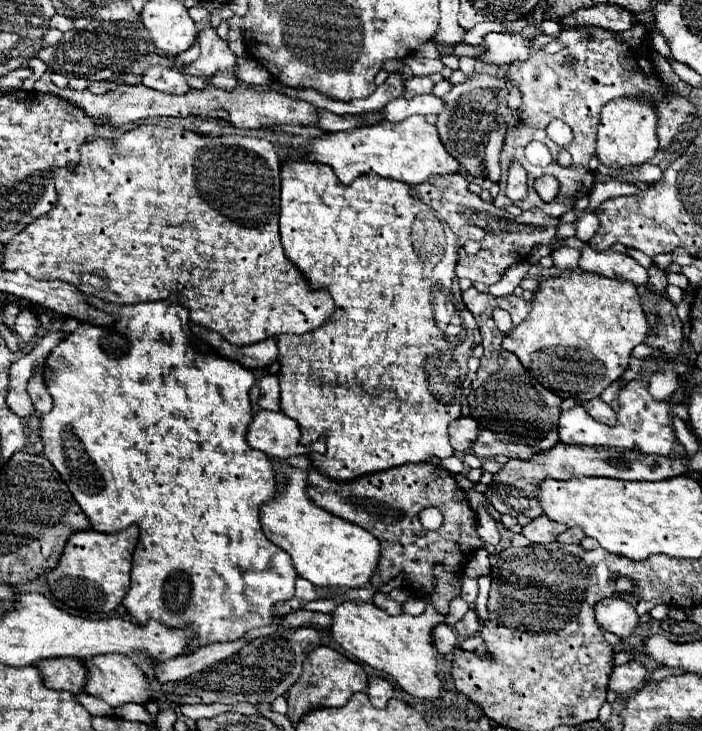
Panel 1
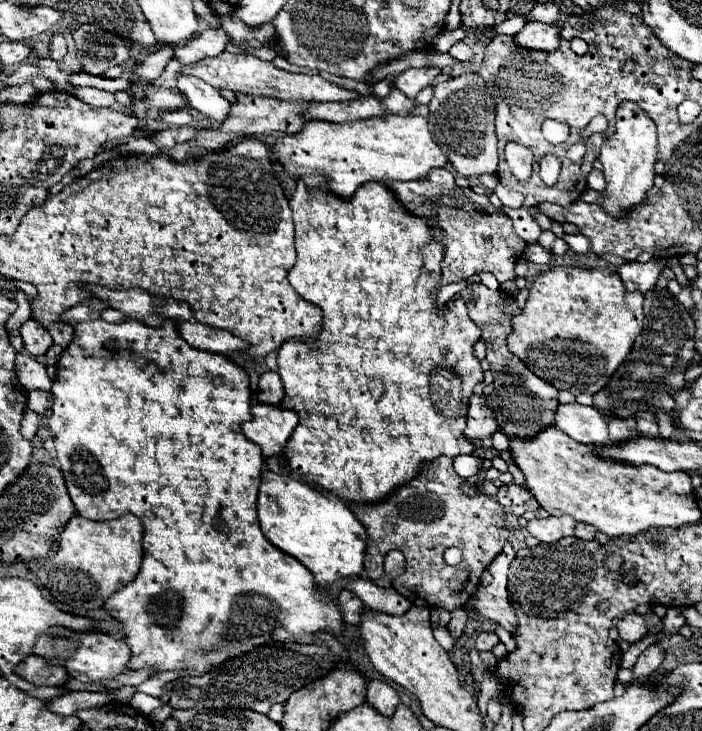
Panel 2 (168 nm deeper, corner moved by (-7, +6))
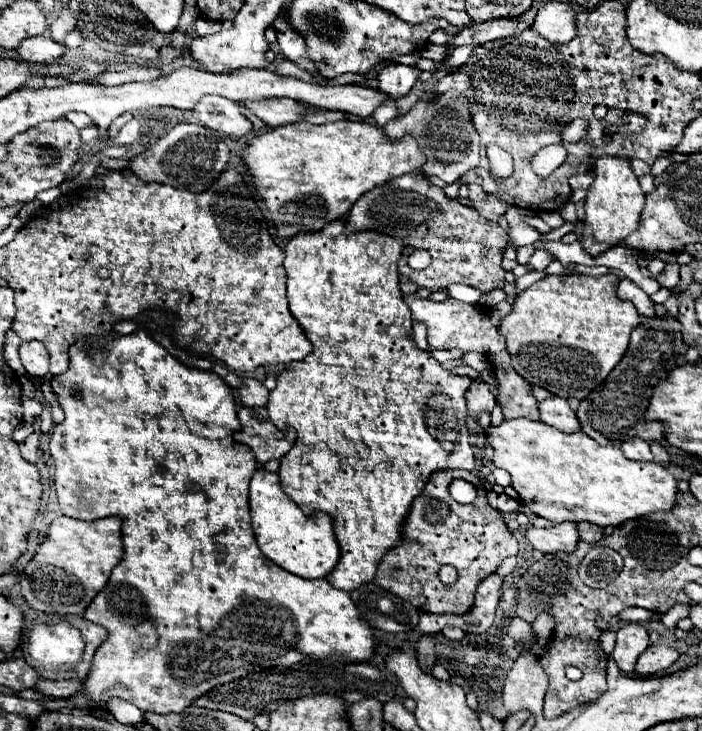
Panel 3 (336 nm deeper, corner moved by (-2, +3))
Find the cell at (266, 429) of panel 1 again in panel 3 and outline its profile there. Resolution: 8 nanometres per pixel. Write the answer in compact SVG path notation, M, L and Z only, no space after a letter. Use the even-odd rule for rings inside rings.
M240 407L238 419L242 423L242 429L234 435L234 441L240 441L242 445L248 445L258 463L266 463L272 459L284 457L292 445L296 443L294 429L280 431L268 417L266 407Z

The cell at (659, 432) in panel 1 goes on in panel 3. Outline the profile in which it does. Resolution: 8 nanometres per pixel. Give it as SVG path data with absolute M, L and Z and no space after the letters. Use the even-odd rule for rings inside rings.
M550 397L538 403L540 421L546 425L552 425L556 429L564 429L566 433L580 431L576 413L568 407L568 401L562 397Z

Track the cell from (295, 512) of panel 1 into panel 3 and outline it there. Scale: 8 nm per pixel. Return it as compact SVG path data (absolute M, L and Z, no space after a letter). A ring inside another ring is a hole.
M264 467L256 469L250 481L250 517L252 531L260 551L278 567L300 575L304 579L326 577L340 559L340 547L334 537L330 515L314 513L306 517L300 507L278 485L278 473L270 473Z

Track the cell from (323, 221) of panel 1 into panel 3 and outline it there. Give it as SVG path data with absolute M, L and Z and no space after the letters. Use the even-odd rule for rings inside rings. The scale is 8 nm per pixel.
M338 221L338 223L332 223L330 227L318 231L318 233L306 233L306 235L298 233L286 245L284 267L286 267L286 273L288 273L290 313L294 315L294 319L298 321L298 325L306 333L314 351L308 357L304 357L302 361L288 363L278 373L276 389L270 391L270 399L268 399L266 409L268 409L268 415L278 429L294 427L296 433L298 433L298 439L296 439L296 445L292 447L292 451L286 457L280 459L278 475L282 479L282 489L300 505L304 515L314 515L314 513L322 511L322 513L328 513L334 521L334 533L336 533L336 539L338 539L338 545L340 545L340 559L338 559L336 567L332 569L332 575L326 577L326 581L332 583L334 587L342 589L342 591L354 591L360 585L370 583L376 575L376 567L378 567L380 559L384 557L384 553L392 547L400 545L402 527L404 527L406 515L410 511L410 505L412 505L414 497L418 497L424 491L428 477L432 473L444 471L444 469L472 471L476 467L476 459L474 459L474 453L472 453L470 433L468 433L468 427L466 427L468 411L466 411L466 401L464 401L464 395L466 395L472 379L470 377L458 377L458 375L452 375L450 371L442 369L440 363L428 351L418 349L418 345L414 343L410 309L402 301L402 291L400 291L400 283L398 283L400 273L398 273L398 267L396 267L396 261L400 259L404 245L396 239L390 239L390 237L374 233L374 231L344 235L342 229L344 229L344 221Z

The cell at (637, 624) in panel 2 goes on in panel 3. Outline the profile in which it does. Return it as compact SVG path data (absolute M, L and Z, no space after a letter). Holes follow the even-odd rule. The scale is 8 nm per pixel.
M628 623L618 629L616 633L616 647L612 659L616 661L618 669L624 673L632 673L636 667L638 657L650 647L648 633L638 623Z

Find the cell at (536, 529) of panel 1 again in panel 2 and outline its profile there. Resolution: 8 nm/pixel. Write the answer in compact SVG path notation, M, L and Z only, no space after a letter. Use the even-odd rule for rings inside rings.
M549 516L549 518L539 518L539 520L527 522L527 530L537 540L551 544L551 542L557 542L565 536L571 536L575 524L577 522L571 516L559 516L559 518Z

